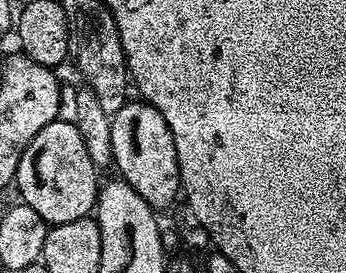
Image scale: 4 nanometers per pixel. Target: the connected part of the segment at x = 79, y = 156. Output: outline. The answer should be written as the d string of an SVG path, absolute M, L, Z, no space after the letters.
M61 118L46 124L44 130L32 138L18 163L16 189L21 203L36 210L50 226L64 222L76 222L90 216L98 203L100 187L99 169L88 156L87 147L77 126Z

